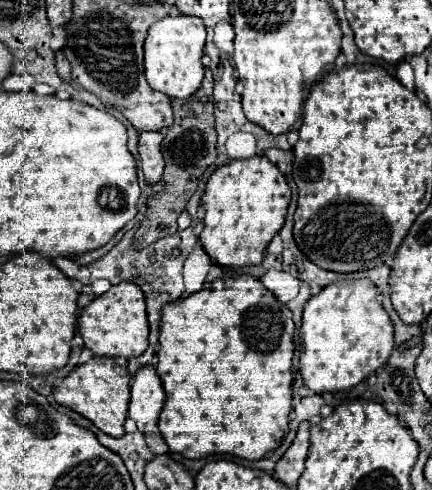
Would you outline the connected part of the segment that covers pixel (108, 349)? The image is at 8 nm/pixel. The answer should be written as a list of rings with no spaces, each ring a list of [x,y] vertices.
[[[122,281],[112,285],[100,297],[94,297],[82,311],[78,319],[78,331],[84,339],[84,345],[94,355],[106,357],[136,357],[142,355],[148,347],[148,319],[146,319],[146,301],[144,293],[136,283]]]

